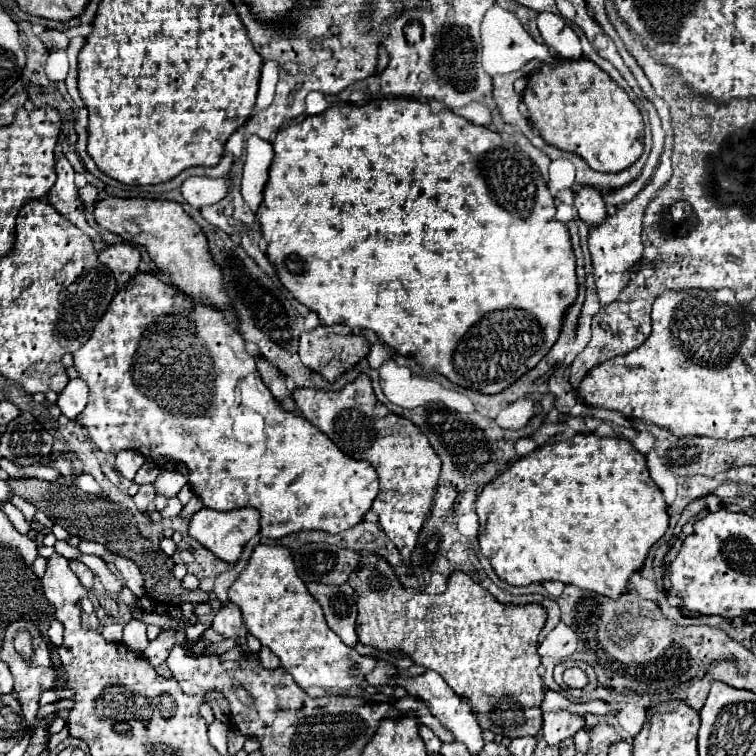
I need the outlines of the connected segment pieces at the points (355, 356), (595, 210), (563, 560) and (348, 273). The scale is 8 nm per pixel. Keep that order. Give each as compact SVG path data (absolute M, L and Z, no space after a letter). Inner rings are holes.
M324 325L300 335L300 359L326 381L336 381L370 351L364 335L336 335Z
M582 187L578 193L576 193L576 199L574 199L574 207L580 215L580 219L584 223L588 223L590 227L598 227L602 225L602 219L608 217L606 213L606 203L602 199L602 193L592 189L592 187Z
M586 433L586 435L576 435L570 441L558 441L552 445L542 445L536 451L532 451L526 457L516 459L514 463L508 465L508 469L494 481L490 481L482 495L476 501L476 513L480 517L480 531L478 531L478 543L480 543L480 551L490 559L492 569L496 571L496 575L510 583L510 585L530 585L530 583L544 583L544 581L562 581L566 585L576 585L580 589L588 589L600 595L606 595L610 599L618 599L620 595L626 593L626 585L632 573L640 571L644 565L644 559L650 551L650 547L664 537L666 529L668 529L668 513L666 513L666 501L664 495L660 493L660 489L654 485L654 481L650 479L648 473L648 465L646 465L646 457L634 449L634 445L628 439L622 437L598 437L594 433Z
M378 97L362 107L350 103L332 105L320 115L306 117L304 121L278 131L272 145L274 161L264 189L264 201L256 211L262 225L262 235L270 243L266 255L282 285L302 305L316 311L324 325L372 329L380 341L392 347L398 355L414 357L424 371L442 373L454 385L486 395L504 391L548 355L552 345L558 341L566 311L578 297L576 259L568 227L556 219L554 197L550 195L546 181L538 173L532 159L520 151L514 141L504 141L504 137L494 129L474 125L450 109L432 113L428 103L416 99Z

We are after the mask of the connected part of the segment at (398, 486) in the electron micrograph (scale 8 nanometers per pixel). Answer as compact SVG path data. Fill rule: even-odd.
M364 373L340 391L296 389L292 397L298 411L322 433L326 433L346 455L374 465L380 477L380 493L372 505L372 511L378 513L380 527L398 547L402 557L410 559L426 515L432 509L442 465L440 457L430 447L428 437L410 419L388 413L378 399L374 405L374 389Z

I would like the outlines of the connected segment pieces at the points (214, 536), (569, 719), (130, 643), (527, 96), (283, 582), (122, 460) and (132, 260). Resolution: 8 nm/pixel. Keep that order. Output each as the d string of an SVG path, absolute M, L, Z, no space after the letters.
M202 507L190 519L190 537L210 549L218 559L226 563L236 563L238 555L242 555L242 547L260 531L260 517L254 509L236 509L230 513L220 513L208 507Z
M570 711L544 713L542 735L548 745L558 745L566 737L574 737L576 731L584 729L584 725L586 725L586 721L578 713L570 713Z
M130 619L124 625L124 635L122 643L132 649L132 651L144 651L148 647L148 637L146 637L146 625L140 619Z
M586 57L560 61L558 67L544 63L538 73L530 75L522 101L532 115L532 127L546 143L582 157L594 171L624 171L644 151L640 109L622 87Z
M258 545L246 571L230 587L230 601L242 609L248 633L272 649L272 653L280 659L280 665L302 689L312 685L350 689L360 685L366 673L376 667L376 659L346 647L326 625L322 607L312 599L306 585L298 577L288 547Z
M120 451L116 455L116 469L126 479L134 479L136 471L144 465L144 461L146 461L146 457L140 455L138 451Z
M116 243L98 253L98 259L110 267L118 283L128 283L140 267L140 253L130 243Z

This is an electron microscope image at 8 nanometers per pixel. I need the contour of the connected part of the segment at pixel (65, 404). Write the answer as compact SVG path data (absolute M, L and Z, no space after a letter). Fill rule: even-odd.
M72 379L62 395L58 395L58 407L68 419L76 419L88 403L88 385L82 379Z

